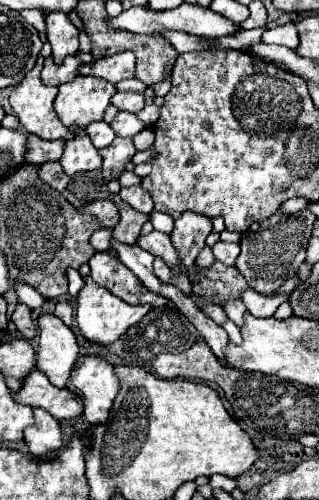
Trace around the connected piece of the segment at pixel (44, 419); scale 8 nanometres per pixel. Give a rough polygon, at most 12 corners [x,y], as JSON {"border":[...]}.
{"border":[[33,409],[35,423],[25,429],[33,457],[61,447],[59,421]]}

